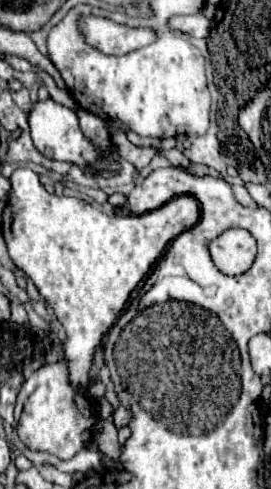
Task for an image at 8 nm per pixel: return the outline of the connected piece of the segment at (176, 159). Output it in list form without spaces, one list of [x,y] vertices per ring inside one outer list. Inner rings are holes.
[[[170,149],[170,151],[168,151],[168,159],[170,159],[170,163],[172,163],[174,167],[182,167],[182,169],[188,169],[188,167],[190,167],[188,157],[186,157],[182,151],[178,151],[178,149]]]

